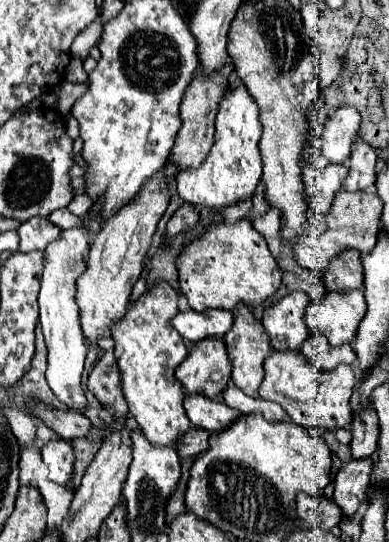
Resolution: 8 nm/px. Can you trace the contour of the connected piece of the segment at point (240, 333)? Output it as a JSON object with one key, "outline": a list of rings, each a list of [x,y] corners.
{"outline":[[[239,302],[235,306],[235,322],[231,326],[231,330],[223,336],[223,342],[227,346],[227,352],[229,352],[229,360],[231,360],[231,366],[233,366],[233,374],[231,374],[231,380],[235,382],[235,386],[239,386],[245,394],[249,396],[259,396],[257,394],[257,388],[263,380],[263,360],[269,352],[273,352],[271,344],[267,344],[267,332],[263,330],[261,322],[255,320],[253,312],[249,310],[249,306],[245,306],[243,302]]]}

